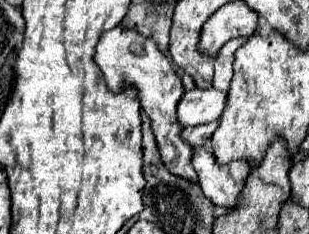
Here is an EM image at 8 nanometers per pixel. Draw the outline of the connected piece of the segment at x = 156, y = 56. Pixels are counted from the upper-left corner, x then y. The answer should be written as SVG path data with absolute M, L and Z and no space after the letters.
M120 26L102 34L102 38L96 46L94 60L100 66L110 90L114 90L114 92L122 90L122 86L126 82L136 86L142 108L150 118L150 126L156 136L156 144L158 144L164 166L174 176L180 176L180 178L196 184L198 178L192 168L194 148L180 136L182 126L176 116L176 106L178 106L180 98L184 96L184 86L182 86L182 80L178 78L178 74L174 72L172 62L158 50L158 46L150 38L144 38L138 32L134 32L130 28L120 28Z

